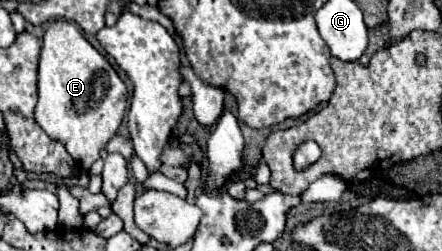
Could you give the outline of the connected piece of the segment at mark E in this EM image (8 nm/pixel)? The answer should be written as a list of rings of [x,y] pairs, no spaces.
[[[67,20],[51,22],[43,36],[43,50],[39,56],[39,100],[35,106],[35,122],[45,130],[45,134],[65,146],[71,158],[89,170],[99,158],[99,152],[115,136],[127,108],[127,86],[117,76],[113,66],[83,38],[81,30]]]

